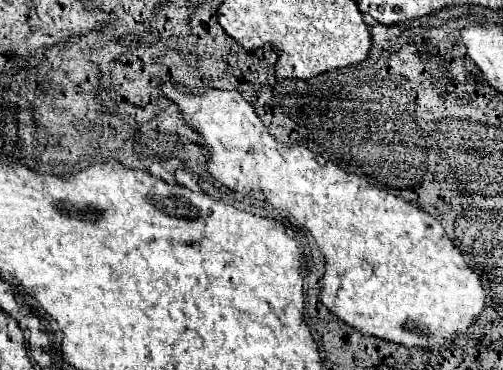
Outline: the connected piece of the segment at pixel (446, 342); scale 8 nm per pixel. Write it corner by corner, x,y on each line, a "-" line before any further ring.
166,84
164,92
182,110
188,124
198,126
198,134
206,140
204,148
210,156
208,170
216,180
244,196
252,196
256,200
264,198
276,208
286,208
298,224
310,230
326,258
322,304
342,322
362,334
370,334
392,344
438,352
452,350
456,338
470,336
470,326
476,324
486,308
486,294
480,276
468,266
464,254
454,246
444,226
432,214
404,198
372,186
362,176
342,170
302,144
280,144
268,134
252,104
236,90
208,88
204,92
186,92
176,84

